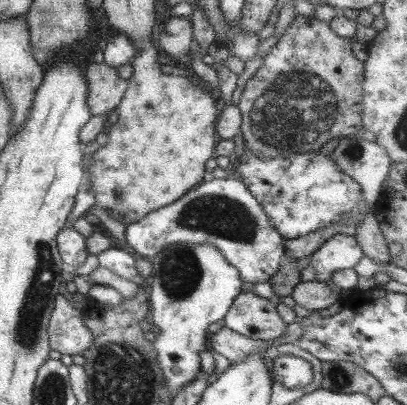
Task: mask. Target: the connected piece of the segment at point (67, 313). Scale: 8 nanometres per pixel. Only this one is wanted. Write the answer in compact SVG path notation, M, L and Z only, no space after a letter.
M58 293L48 329L52 350L68 356L82 355L92 344L93 336L83 322L83 313L81 307L73 307L63 294Z

